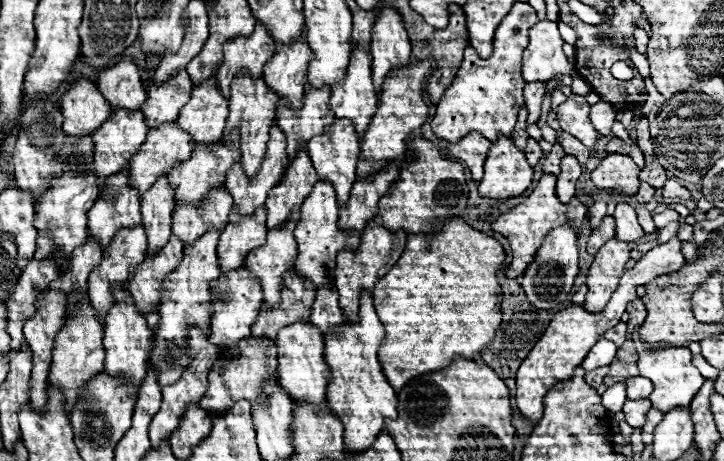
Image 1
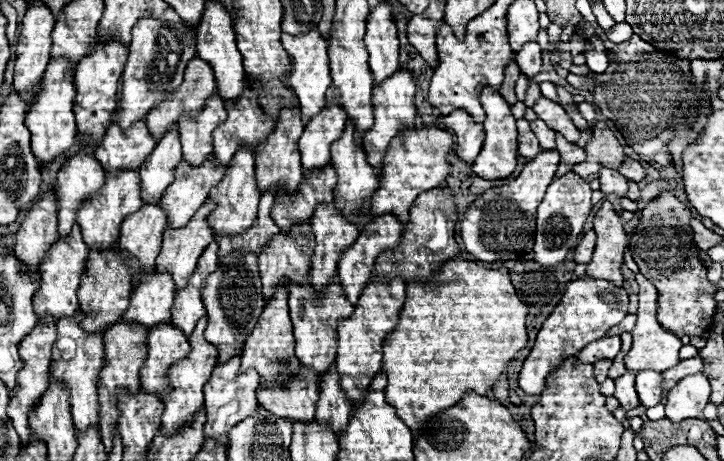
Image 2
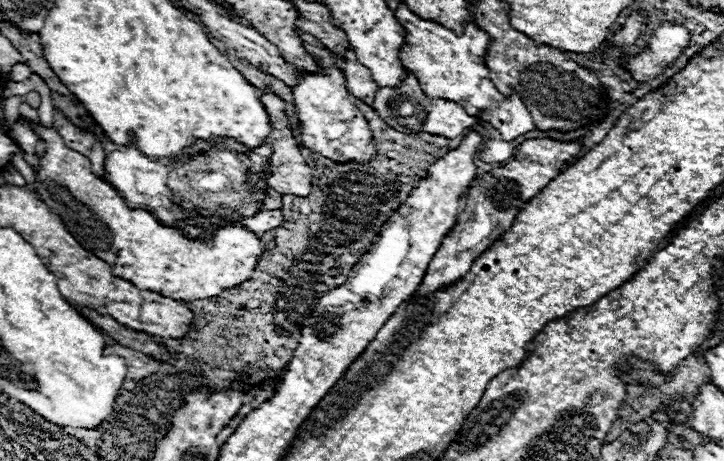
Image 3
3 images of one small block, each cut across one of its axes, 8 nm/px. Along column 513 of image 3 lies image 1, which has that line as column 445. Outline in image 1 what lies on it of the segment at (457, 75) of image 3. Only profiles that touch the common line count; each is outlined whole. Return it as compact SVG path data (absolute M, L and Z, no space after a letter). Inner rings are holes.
M516 2L496 28L494 50L490 58L478 58L474 48L464 50L464 60L456 74L456 80L438 102L436 116L432 118L432 130L438 138L458 142L468 132L480 132L484 138L494 142L498 134L512 134L518 110L520 106L524 106L522 90L526 82L520 76L522 52L528 44L528 28L536 24L536 20L536 12L528 2Z

